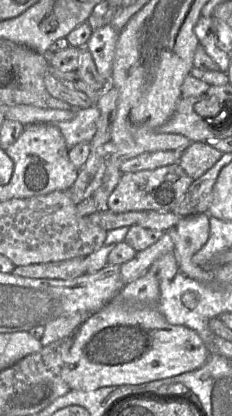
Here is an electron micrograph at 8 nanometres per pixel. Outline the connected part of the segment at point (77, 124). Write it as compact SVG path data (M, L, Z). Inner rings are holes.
M95 105L75 110L75 115L71 120L50 124L55 124L59 128L70 149L81 142L91 142L96 133L99 117L100 110Z

